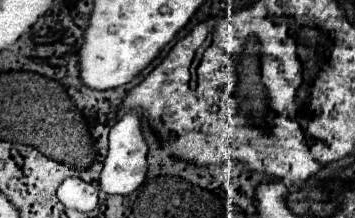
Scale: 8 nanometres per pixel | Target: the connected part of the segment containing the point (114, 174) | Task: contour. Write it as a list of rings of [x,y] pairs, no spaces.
[[[129,111],[109,132],[109,148],[103,172],[99,178],[99,190],[107,194],[131,194],[135,188],[139,188],[147,174],[147,144],[141,136],[140,117]]]

